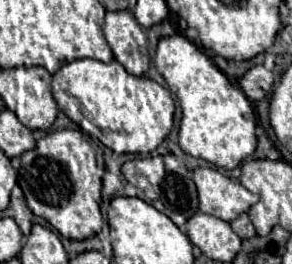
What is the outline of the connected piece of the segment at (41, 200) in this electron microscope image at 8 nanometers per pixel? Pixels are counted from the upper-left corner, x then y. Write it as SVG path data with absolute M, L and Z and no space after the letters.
M70 128L50 132L46 138L38 140L34 150L24 152L20 160L22 160L22 168L18 170L18 186L22 188L26 196L26 204L36 216L48 220L62 234L62 238L68 238L68 240L84 240L100 232L104 222L100 214L104 154L102 154L102 148L88 134L70 130Z

